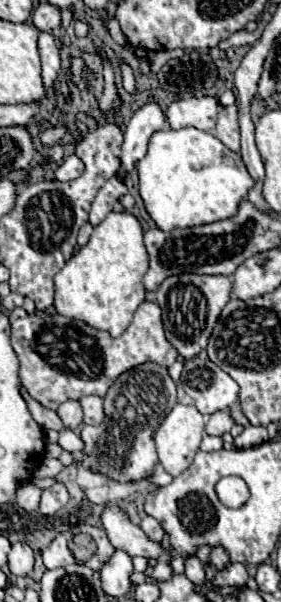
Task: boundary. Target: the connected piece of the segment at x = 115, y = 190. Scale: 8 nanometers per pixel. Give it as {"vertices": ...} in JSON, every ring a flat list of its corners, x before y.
{"vertices":[[119,176,109,178,101,188,99,188,99,206,93,206,93,214,89,216,89,222,97,226,99,222,105,220,105,216,113,210,113,204,119,200,121,194,127,194,127,186]]}

